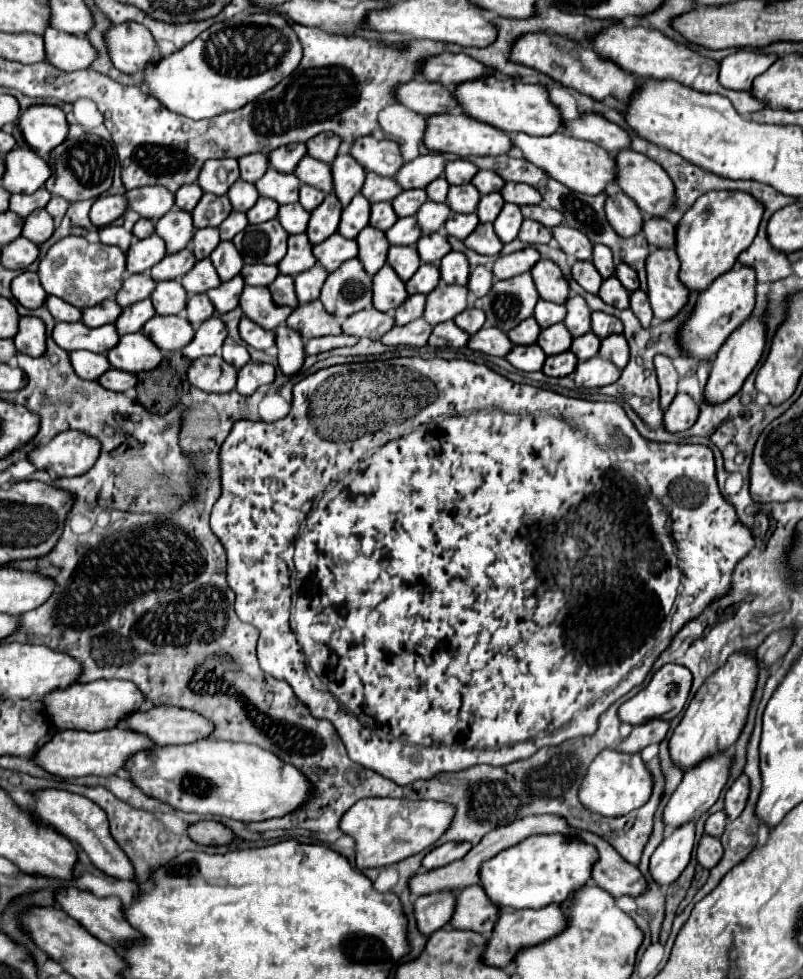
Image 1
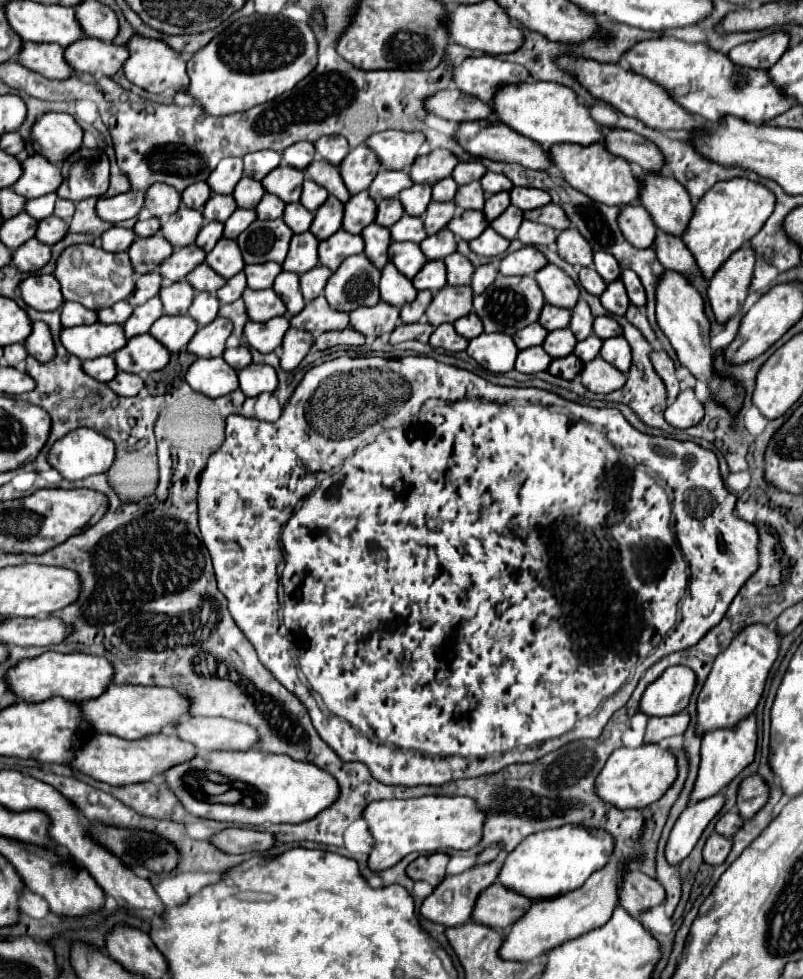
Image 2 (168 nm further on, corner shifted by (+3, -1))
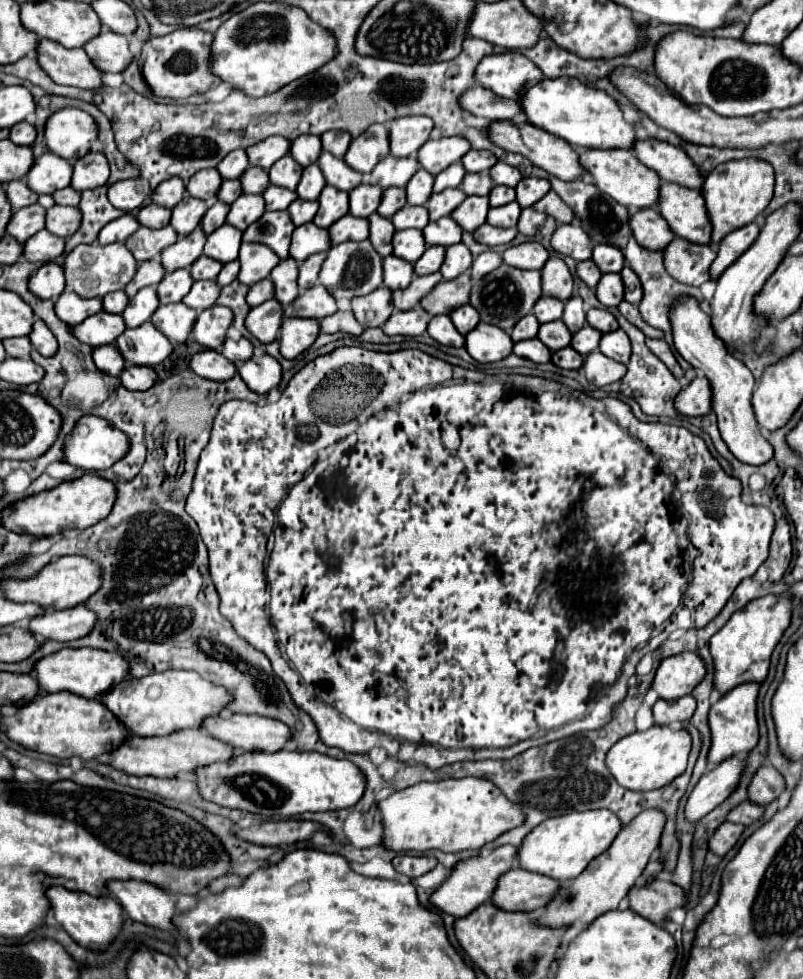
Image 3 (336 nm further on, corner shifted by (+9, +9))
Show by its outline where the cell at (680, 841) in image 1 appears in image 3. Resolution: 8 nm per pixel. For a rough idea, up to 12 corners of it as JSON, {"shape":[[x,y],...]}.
{"shape":[[744,757],[702,775],[686,803],[698,821],[738,787]]}

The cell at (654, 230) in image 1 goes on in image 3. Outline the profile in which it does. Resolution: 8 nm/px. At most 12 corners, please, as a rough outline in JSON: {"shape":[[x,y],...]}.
{"shape":[[676,237],[664,251],[666,271],[680,283],[710,281],[716,251]]}

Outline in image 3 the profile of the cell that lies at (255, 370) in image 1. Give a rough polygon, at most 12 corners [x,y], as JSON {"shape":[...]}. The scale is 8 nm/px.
{"shape":[[270,355],[252,357],[238,373],[256,393],[278,387],[282,367]]}

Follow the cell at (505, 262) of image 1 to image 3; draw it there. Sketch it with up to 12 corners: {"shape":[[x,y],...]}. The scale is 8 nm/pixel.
{"shape":[[536,241],[510,247],[504,263],[542,269],[550,257]]}

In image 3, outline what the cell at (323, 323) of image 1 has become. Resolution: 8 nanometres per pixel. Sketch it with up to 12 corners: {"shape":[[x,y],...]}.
{"shape":[[314,285],[284,309],[284,317],[322,321],[336,313],[326,287]]}

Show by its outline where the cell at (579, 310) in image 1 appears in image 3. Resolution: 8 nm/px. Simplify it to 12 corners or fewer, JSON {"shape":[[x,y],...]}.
{"shape":[[574,293],[562,321],[576,333],[586,325],[584,301]]}

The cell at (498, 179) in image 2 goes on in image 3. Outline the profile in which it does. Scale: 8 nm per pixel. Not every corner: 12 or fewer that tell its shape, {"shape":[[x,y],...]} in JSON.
{"shape":[[498,161],[490,169],[494,185],[516,187],[522,179],[516,167]]}

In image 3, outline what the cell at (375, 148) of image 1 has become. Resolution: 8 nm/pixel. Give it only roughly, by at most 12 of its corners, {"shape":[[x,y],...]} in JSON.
{"shape":[[430,117],[390,121],[390,153],[414,155],[430,137]]}

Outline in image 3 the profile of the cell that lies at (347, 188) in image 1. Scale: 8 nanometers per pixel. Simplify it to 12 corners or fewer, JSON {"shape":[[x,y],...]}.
{"shape":[[388,125],[352,139],[344,161],[366,175],[390,153]]}

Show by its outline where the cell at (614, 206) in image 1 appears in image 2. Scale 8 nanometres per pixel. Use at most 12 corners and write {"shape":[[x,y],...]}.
{"shape":[[640,203],[620,209],[624,239],[644,249],[654,243],[656,225]]}

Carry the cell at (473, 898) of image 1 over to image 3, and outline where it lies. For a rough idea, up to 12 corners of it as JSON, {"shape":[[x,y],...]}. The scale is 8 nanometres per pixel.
{"shape":[[520,867],[498,879],[506,911],[544,909],[562,883]]}

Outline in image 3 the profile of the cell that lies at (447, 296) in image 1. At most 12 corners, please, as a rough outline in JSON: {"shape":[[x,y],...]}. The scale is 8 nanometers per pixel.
{"shape":[[470,273],[438,283],[422,307],[450,315],[470,301]]}

